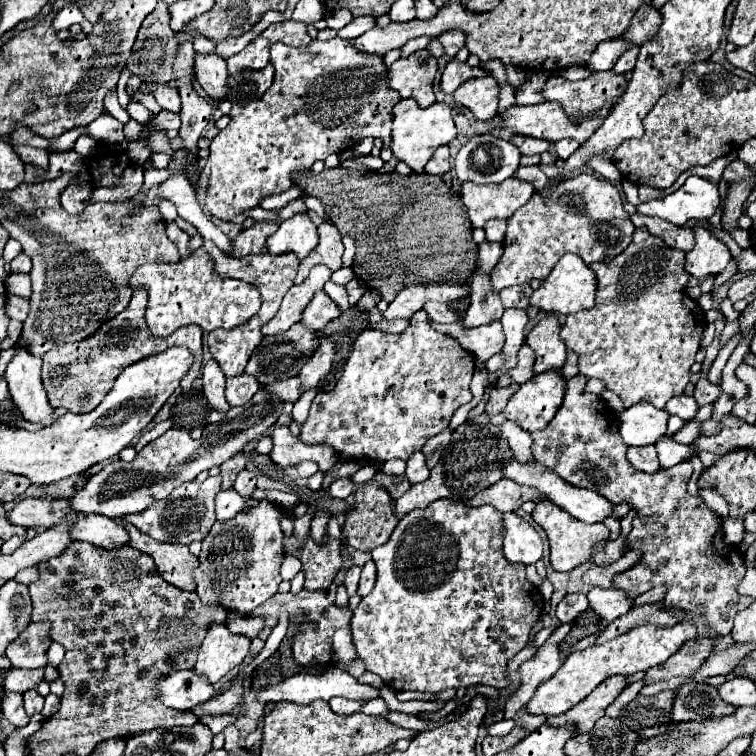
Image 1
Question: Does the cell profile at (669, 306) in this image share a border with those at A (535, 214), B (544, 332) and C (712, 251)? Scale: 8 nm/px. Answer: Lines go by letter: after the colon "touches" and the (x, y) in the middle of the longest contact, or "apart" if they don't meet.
A: touches (619, 253)
B: touches (562, 338)
C: touches (684, 264)

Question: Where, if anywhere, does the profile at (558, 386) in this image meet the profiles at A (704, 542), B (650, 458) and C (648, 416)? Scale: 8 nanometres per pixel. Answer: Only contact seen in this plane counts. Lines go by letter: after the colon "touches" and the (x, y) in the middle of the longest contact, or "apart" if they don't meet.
A: touches (556, 412)
B: apart
C: apart

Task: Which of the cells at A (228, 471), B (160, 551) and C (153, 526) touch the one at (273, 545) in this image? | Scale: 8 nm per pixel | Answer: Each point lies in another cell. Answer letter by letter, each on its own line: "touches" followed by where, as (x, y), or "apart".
A: apart
B: touches (193, 574)
C: touches (209, 531)

